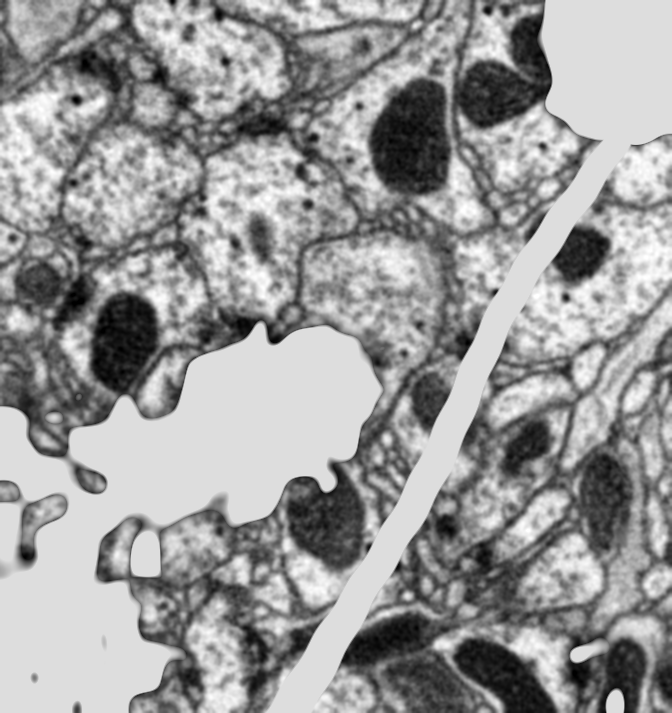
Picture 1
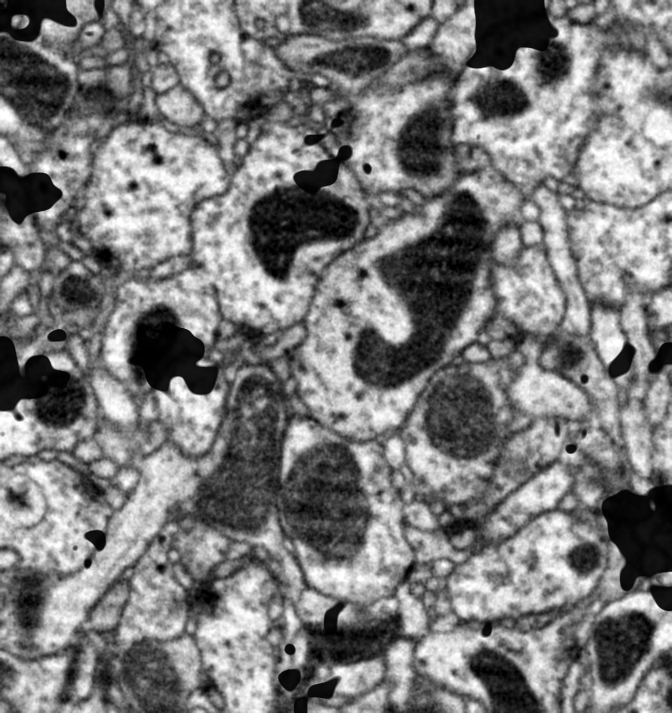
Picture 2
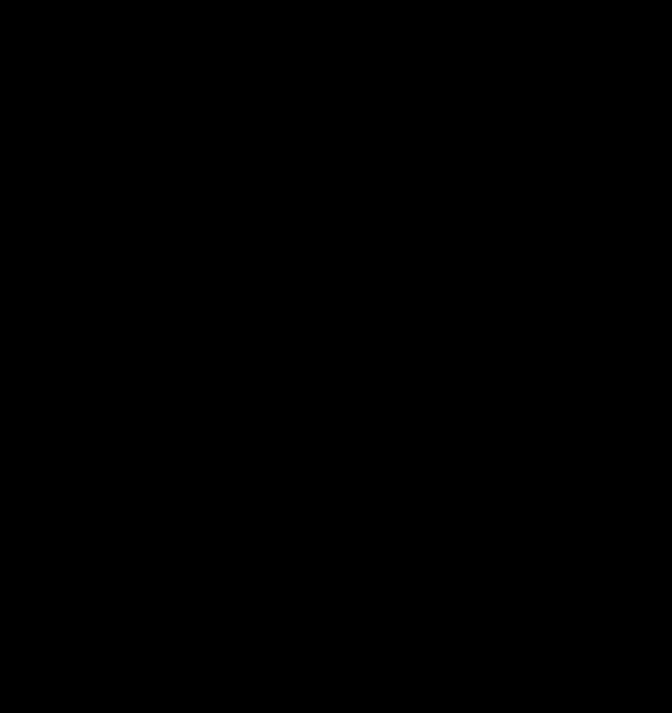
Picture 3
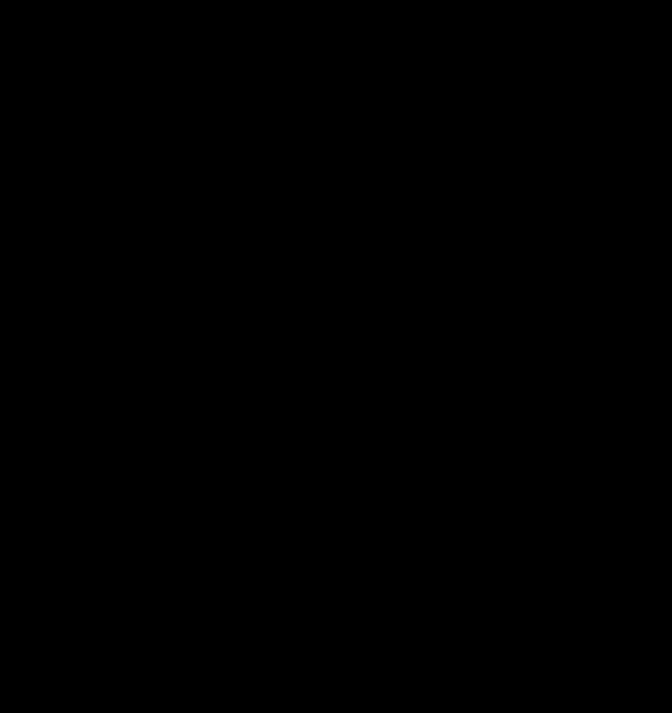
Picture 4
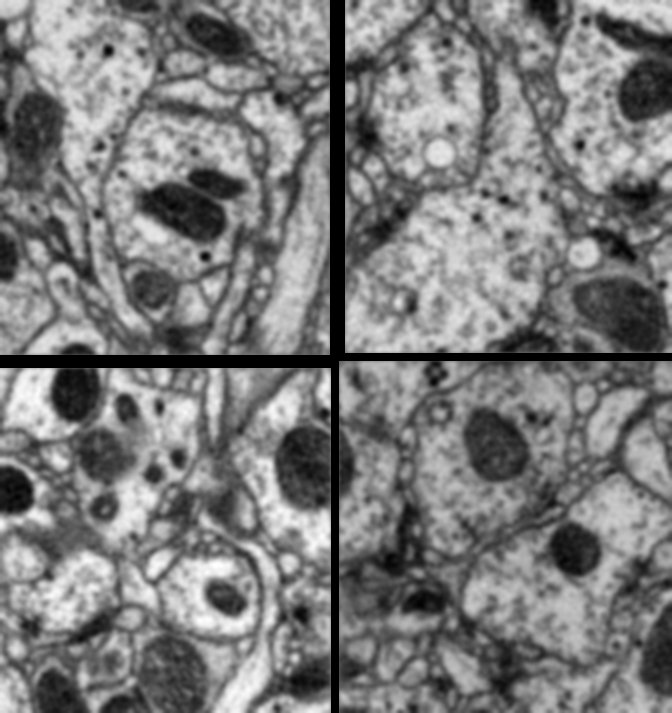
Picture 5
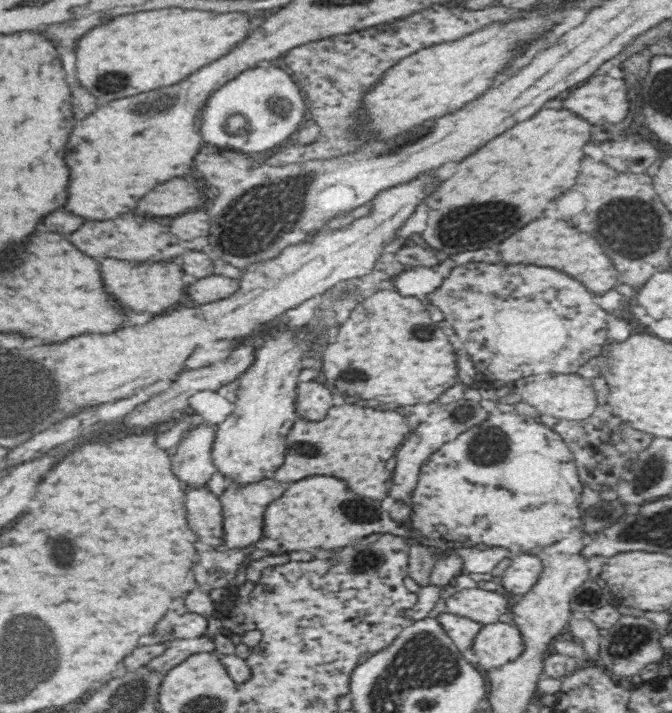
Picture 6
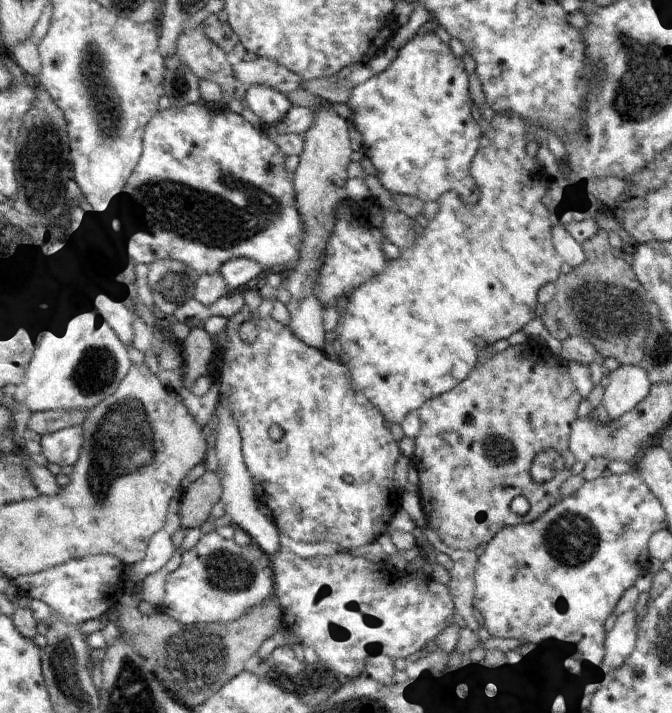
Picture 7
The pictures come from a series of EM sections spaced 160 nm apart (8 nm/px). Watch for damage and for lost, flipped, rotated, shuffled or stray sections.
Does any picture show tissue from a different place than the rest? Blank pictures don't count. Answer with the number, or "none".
6

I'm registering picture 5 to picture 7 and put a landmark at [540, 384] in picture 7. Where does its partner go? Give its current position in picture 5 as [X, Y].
[543, 388]

